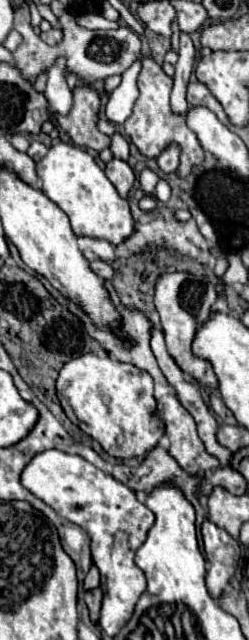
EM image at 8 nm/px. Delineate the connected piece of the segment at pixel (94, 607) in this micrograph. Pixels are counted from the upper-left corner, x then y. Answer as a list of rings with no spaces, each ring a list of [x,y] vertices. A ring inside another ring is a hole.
[[[99,587],[93,589],[93,591],[87,591],[87,593],[85,593],[85,601],[87,601],[87,607],[89,607],[89,613],[91,613],[91,621],[93,621],[93,623],[99,621],[101,599],[103,599],[103,591],[101,591]]]

